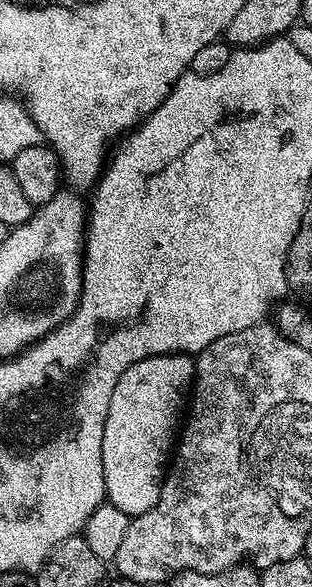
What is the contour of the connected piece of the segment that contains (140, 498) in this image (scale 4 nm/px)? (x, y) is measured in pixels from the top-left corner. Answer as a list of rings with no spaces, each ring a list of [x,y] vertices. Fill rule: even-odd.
[[[171,353],[168,355],[153,355],[147,359],[138,359],[131,367],[122,368],[120,381],[114,383],[112,397],[106,401],[106,420],[104,421],[104,437],[100,441],[100,462],[104,465],[104,485],[106,486],[105,498],[108,503],[118,510],[122,510],[129,517],[148,513],[160,501],[162,483],[166,479],[168,460],[172,455],[172,448],[176,443],[176,432],[180,427],[180,420],[184,415],[184,408],[188,403],[188,396],[191,394],[194,385],[195,360],[186,353]]]

